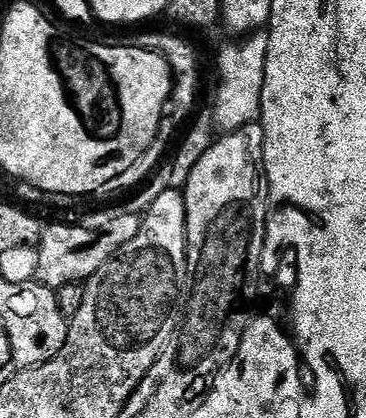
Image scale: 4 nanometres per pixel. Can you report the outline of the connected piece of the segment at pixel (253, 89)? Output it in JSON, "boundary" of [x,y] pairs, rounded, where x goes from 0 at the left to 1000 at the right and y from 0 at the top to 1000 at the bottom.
{"boundary":[[[694,74],[683,84],[612,108],[598,129],[596,148],[596,220],[590,225],[590,254],[579,261],[587,304],[607,316],[639,316],[669,299],[697,294],[713,285],[716,230],[721,201],[721,158],[730,156],[735,74]]]}

